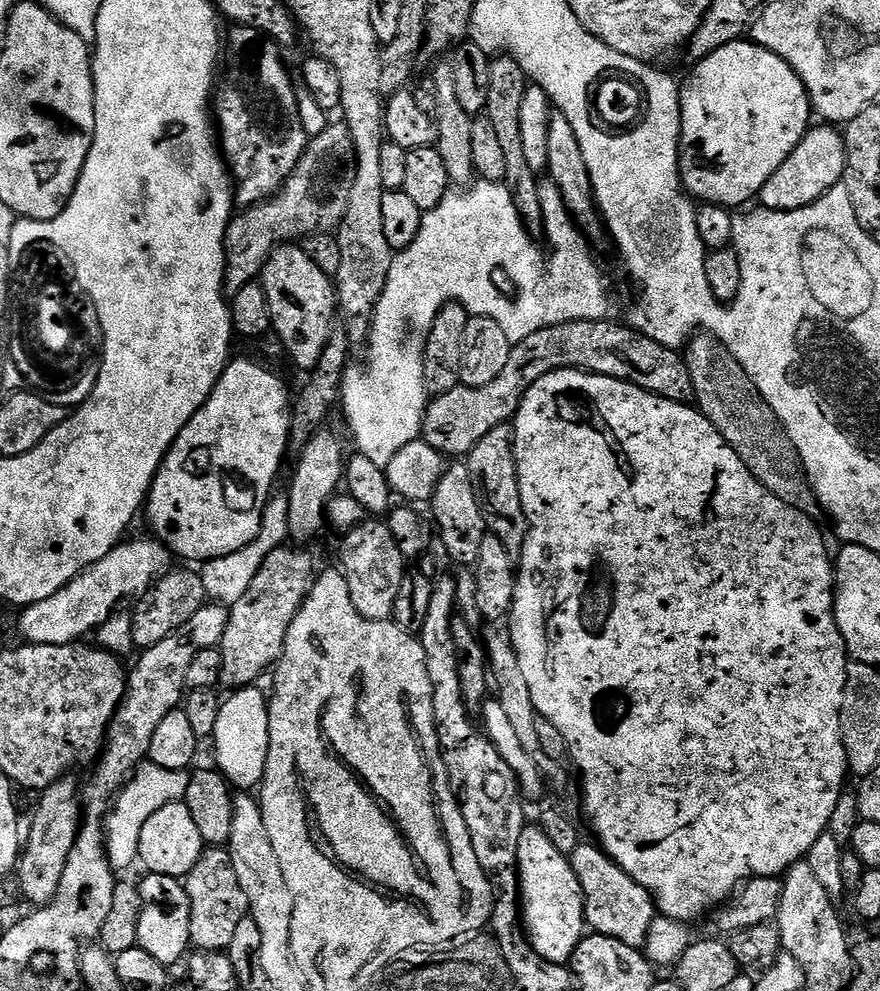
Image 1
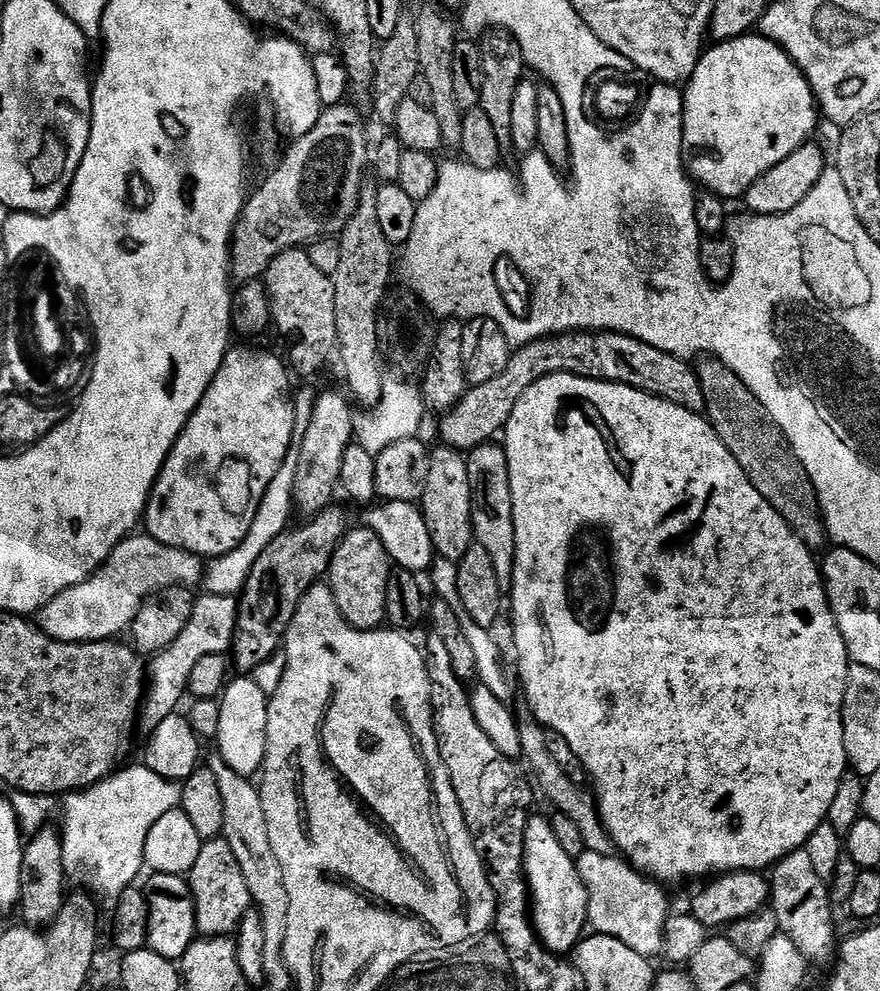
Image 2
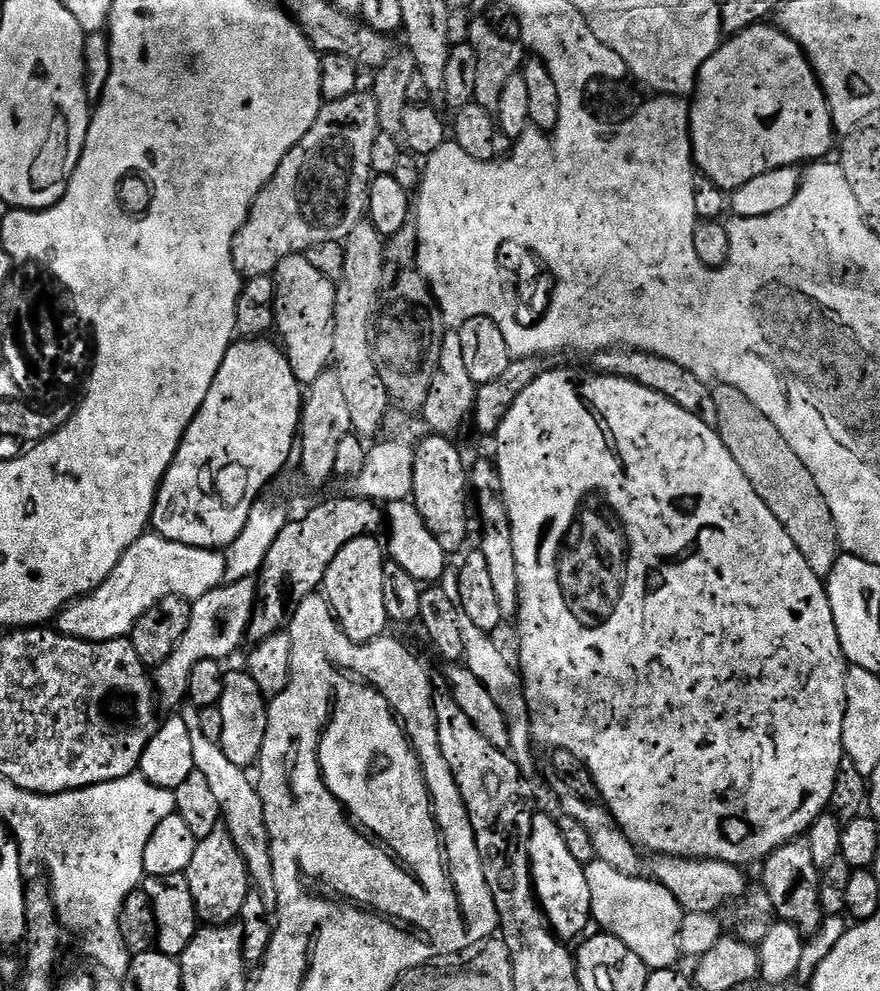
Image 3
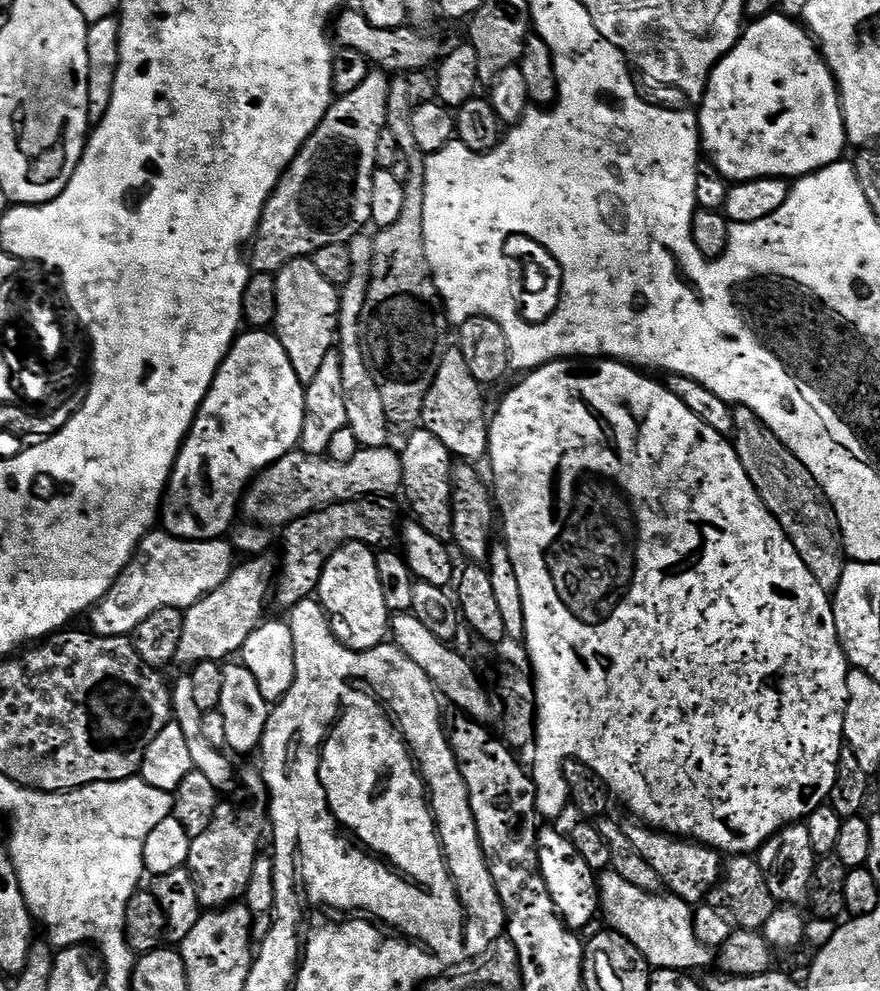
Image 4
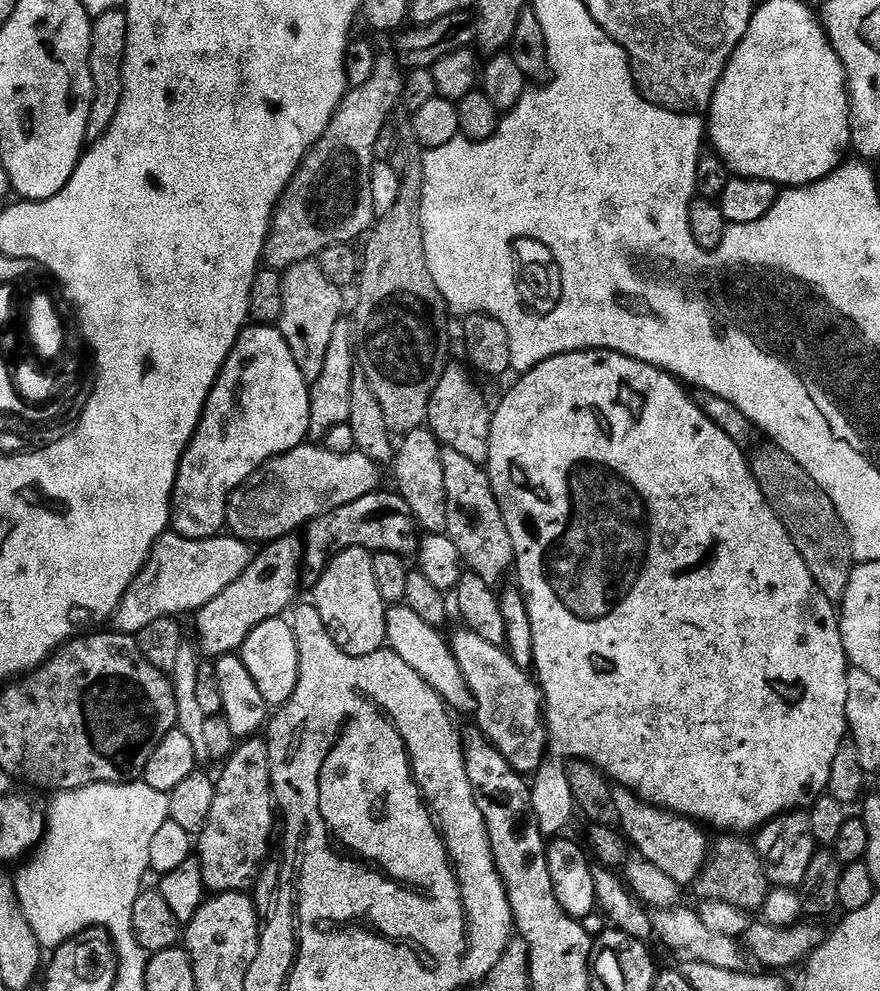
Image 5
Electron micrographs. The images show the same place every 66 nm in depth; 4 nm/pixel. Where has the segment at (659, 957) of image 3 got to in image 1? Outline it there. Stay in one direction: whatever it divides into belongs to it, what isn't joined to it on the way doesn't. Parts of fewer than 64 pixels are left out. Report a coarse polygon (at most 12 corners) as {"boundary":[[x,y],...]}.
{"boundary":[[581,842],[570,857],[587,927],[643,949],[649,892]]}

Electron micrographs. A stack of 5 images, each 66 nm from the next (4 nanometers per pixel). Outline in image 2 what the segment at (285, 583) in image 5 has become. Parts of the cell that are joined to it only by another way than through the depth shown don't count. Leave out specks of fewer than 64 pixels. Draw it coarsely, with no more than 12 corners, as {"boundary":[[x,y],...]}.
{"boundary":[[235,595],[197,599],[186,630],[147,665],[141,733],[177,715],[190,670],[231,649]]}

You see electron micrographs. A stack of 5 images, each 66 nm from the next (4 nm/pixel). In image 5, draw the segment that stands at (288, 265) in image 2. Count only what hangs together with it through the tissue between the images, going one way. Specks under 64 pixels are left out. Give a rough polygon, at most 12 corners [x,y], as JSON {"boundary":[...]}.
{"boundary":[[310,260],[282,279],[278,327],[310,386],[345,293]]}

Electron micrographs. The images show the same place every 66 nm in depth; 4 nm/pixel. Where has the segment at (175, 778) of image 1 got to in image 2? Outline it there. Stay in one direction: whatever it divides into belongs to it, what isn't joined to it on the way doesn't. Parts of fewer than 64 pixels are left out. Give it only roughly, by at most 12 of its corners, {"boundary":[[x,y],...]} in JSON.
{"boundary":[[136,762],[65,795],[69,877],[111,898],[181,785]]}

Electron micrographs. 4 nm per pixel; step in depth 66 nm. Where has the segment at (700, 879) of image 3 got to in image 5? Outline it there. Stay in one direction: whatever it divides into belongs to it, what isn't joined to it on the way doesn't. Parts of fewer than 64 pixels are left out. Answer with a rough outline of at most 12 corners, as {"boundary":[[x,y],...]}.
{"boundary":[[612,793],[635,855],[695,885],[710,840],[683,816]]}

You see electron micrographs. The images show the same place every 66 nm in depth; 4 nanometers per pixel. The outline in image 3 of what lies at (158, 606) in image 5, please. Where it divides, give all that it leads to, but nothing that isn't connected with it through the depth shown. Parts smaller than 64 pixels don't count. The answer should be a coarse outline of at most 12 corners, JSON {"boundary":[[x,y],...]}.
{"boundary":[[140,536],[57,632],[122,640],[162,598],[225,583],[225,553]]}

